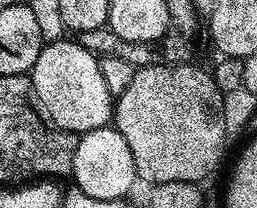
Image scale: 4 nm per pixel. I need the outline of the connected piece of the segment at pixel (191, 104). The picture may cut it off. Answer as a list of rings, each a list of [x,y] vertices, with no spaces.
[[[154,63],[152,65],[140,66],[135,79],[131,79],[131,83],[127,86],[127,91],[123,91],[123,95],[116,98],[111,121],[119,131],[119,135],[123,135],[123,139],[127,139],[127,147],[131,147],[131,155],[135,159],[135,171],[138,178],[142,182],[144,180],[149,181],[148,184],[150,186],[158,185],[159,183],[204,182],[204,177],[211,176],[220,167],[221,160],[225,157],[225,97],[221,94],[221,89],[217,86],[216,79],[207,70],[200,69],[197,63],[187,65]]]

